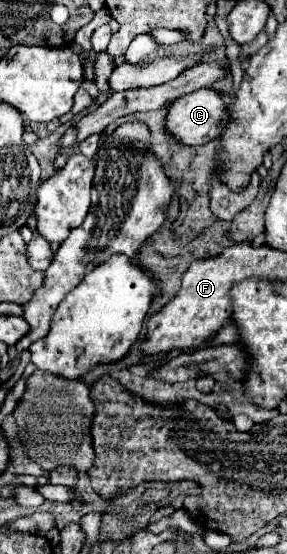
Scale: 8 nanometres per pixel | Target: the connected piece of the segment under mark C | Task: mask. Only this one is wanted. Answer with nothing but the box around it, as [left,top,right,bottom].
[167,88,229,146]

